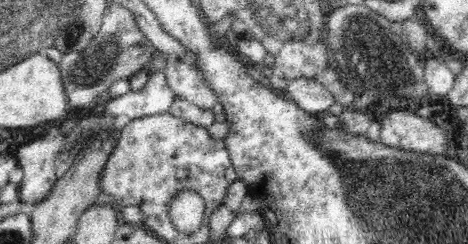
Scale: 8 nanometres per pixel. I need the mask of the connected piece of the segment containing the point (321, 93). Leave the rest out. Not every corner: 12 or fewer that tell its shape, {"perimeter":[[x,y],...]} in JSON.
{"perimeter":[[293,80],[280,93],[311,115],[337,103],[324,85]]}

